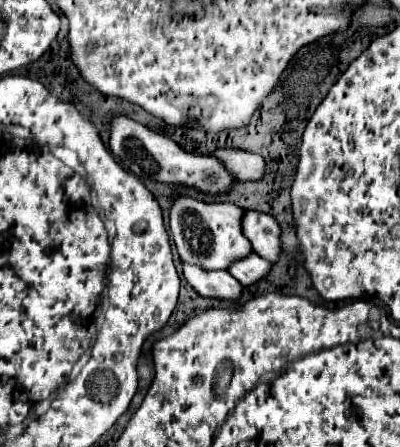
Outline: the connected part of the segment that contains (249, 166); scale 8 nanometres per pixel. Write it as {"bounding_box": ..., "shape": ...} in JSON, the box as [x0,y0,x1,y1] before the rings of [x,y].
{"bounding_box":[212,150,266,182],"shape":[[[216,150],[212,156],[220,158],[240,182],[258,182],[266,176],[266,160],[260,154],[244,150]]]}

